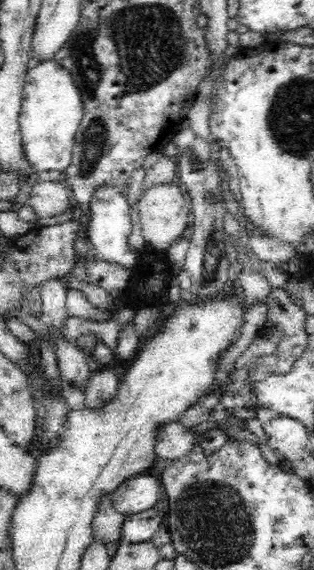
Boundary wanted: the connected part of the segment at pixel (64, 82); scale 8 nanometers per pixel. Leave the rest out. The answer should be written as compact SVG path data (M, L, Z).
M54 59L29 66L18 122L26 160L37 171L60 171L63 175L73 157L74 141L82 119L81 92L69 71Z

